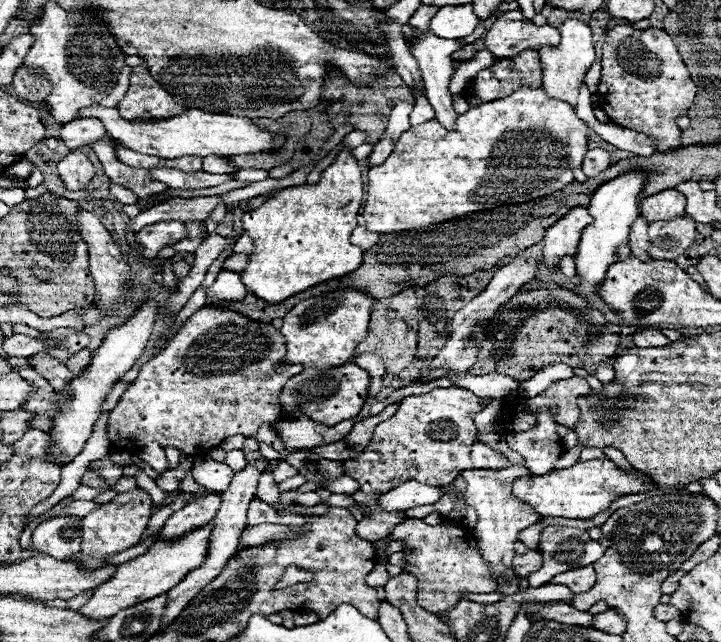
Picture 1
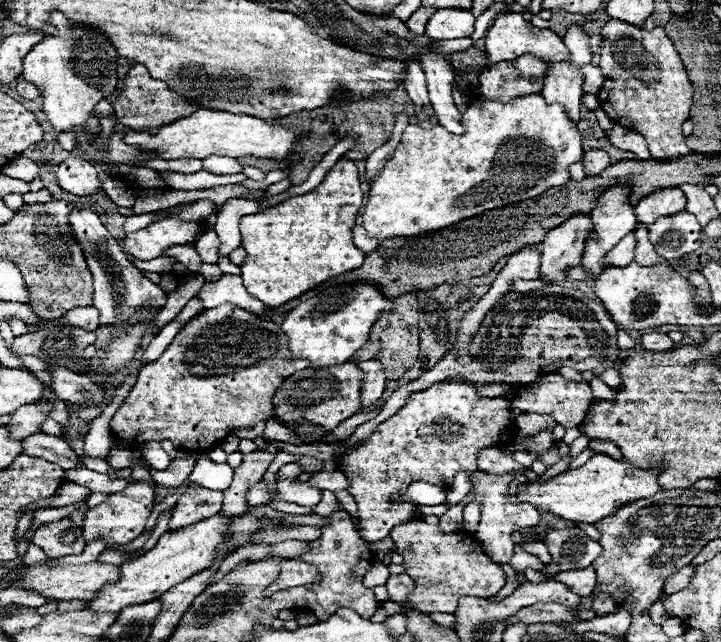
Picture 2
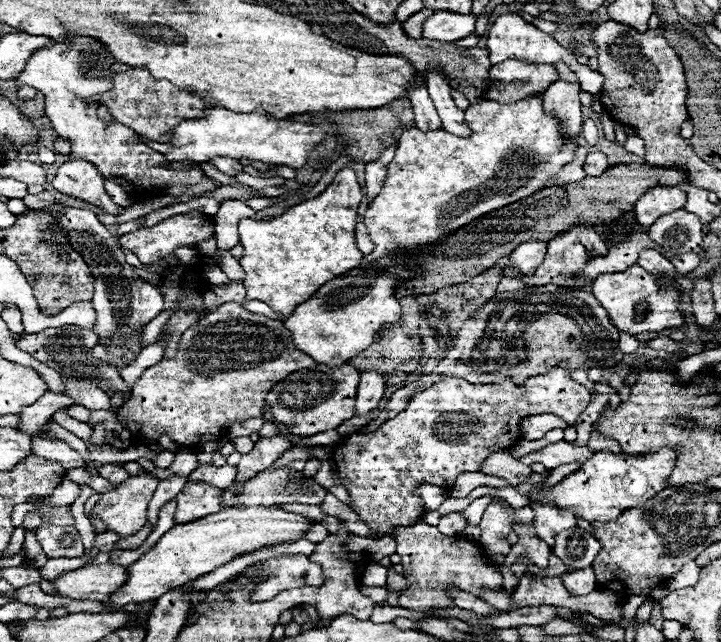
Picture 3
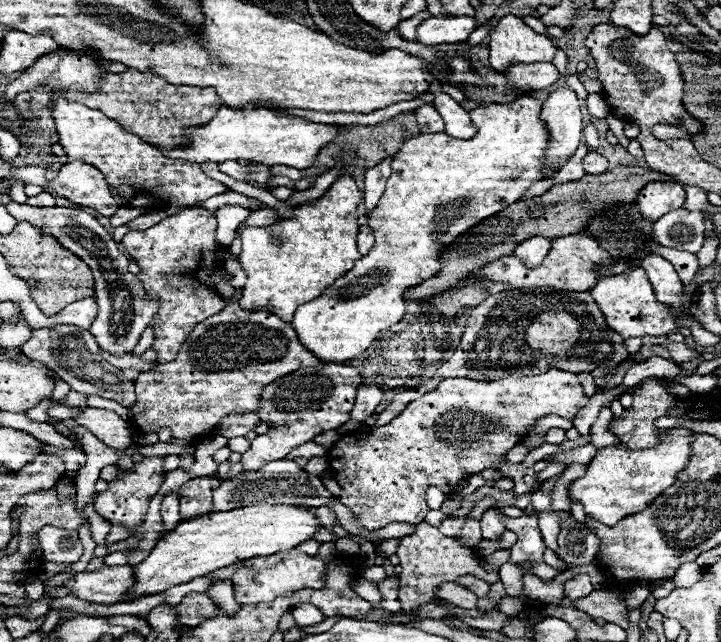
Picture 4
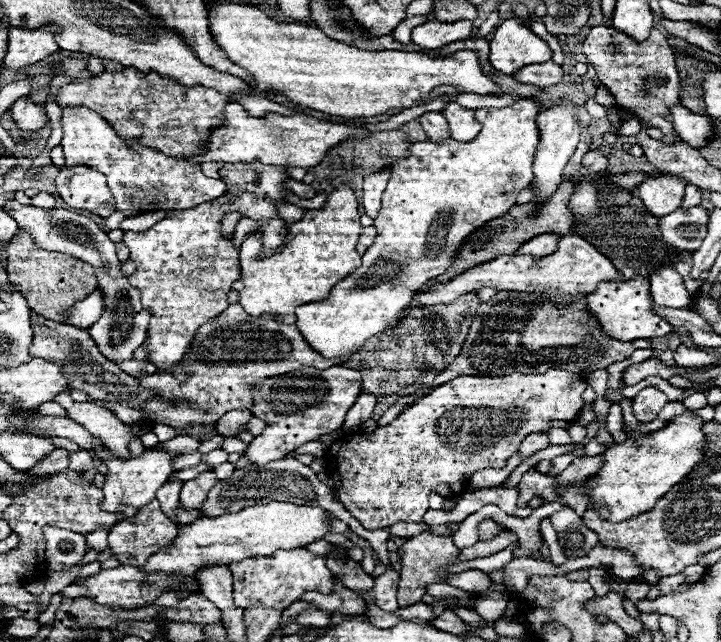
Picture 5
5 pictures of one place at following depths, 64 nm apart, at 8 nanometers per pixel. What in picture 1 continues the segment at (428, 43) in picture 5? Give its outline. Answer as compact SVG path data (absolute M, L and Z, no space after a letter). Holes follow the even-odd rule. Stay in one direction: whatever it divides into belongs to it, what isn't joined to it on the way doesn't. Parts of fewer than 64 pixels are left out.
M472 4L444 6L430 20L430 32L440 38L464 38L474 32L478 18L472 12Z

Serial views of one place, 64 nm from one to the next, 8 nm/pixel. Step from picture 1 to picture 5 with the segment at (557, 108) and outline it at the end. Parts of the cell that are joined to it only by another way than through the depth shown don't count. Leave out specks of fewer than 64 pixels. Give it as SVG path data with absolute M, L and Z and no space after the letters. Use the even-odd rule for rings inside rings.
M520 100L506 108L478 108L476 120L482 122L482 132L472 142L446 140L434 144L430 140L416 142L410 146L410 156L400 160L392 168L388 188L382 194L382 208L374 220L378 236L374 244L364 252L362 266L350 276L340 280L330 296L322 302L310 302L296 308L296 326L300 328L306 342L322 356L350 356L362 348L368 338L384 332L398 320L398 314L410 304L412 296L432 278L444 274L462 242L486 222L500 218L510 212L516 204L516 196L532 180L532 162L538 148L536 128L538 106L530 100Z

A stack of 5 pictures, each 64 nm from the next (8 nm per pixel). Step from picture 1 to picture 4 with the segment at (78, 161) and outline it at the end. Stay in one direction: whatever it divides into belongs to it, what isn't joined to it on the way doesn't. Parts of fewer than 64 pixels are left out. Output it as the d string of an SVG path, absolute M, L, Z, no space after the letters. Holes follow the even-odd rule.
M86 162L64 164L50 186L74 206L94 208L102 216L112 216L120 208L110 194L104 174Z

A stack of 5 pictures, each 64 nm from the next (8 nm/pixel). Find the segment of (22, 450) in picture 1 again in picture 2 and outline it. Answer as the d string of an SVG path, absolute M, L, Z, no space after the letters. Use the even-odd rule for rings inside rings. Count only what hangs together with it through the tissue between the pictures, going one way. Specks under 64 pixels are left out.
M36 432L24 440L24 454L50 460L50 462L62 466L64 470L78 466L76 452L62 438L48 436L42 432Z

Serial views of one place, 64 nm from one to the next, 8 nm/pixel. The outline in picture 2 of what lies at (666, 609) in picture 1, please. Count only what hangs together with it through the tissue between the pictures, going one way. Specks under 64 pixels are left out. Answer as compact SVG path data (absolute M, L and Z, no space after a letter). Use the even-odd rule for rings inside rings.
M658 600L658 602L652 604L652 608L650 608L650 618L652 618L652 622L658 624L658 626L662 626L662 624L670 618L670 616L666 616L666 610L664 610L664 606L662 606L662 600Z

